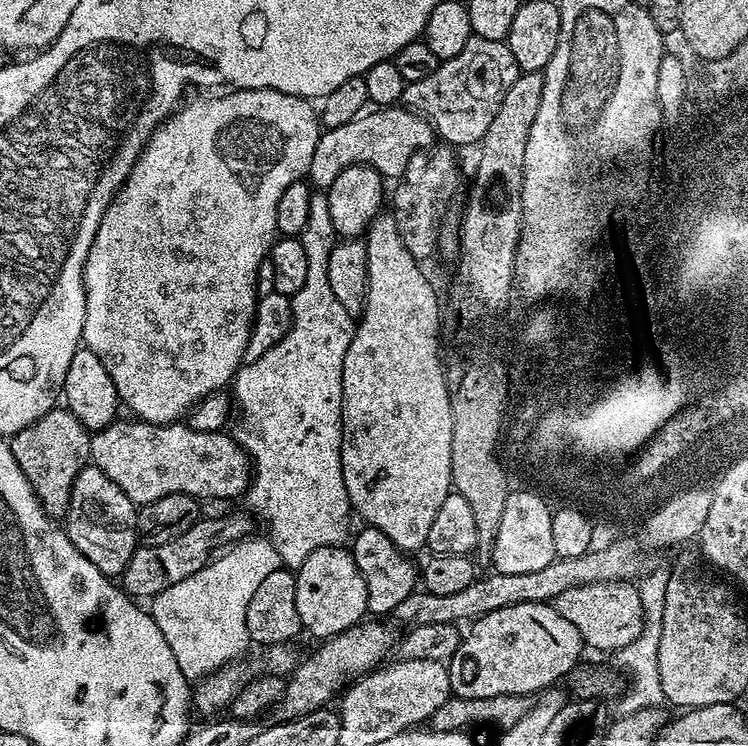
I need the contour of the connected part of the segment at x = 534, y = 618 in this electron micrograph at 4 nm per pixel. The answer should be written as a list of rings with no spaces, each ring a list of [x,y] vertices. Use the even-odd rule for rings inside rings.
[[[548,602],[502,606],[471,621],[469,628],[472,629],[463,633],[458,650],[447,661],[454,696],[494,698],[494,694],[540,694],[581,663],[582,641],[578,630]]]

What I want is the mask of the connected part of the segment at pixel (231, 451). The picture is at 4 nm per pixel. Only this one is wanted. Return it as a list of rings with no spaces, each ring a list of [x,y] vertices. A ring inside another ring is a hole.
[[[117,418],[105,428],[91,433],[91,463],[102,470],[102,474],[106,474],[106,478],[110,478],[110,482],[114,482],[114,486],[118,486],[118,490],[122,490],[122,494],[126,494],[133,504],[139,506],[158,502],[158,498],[166,498],[166,494],[186,494],[207,502],[232,500],[235,496],[243,497],[247,493],[252,478],[252,461],[244,453],[243,446],[232,439],[227,431],[194,430],[184,422],[151,424],[135,418],[128,420]]]

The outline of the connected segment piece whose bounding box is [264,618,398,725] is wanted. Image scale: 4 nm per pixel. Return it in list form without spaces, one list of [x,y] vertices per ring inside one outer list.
[[[368,618],[363,622],[350,626],[346,630],[342,630],[342,634],[337,636],[329,636],[327,640],[317,643],[316,649],[308,657],[301,659],[296,667],[292,669],[287,677],[284,692],[278,703],[265,715],[265,723],[281,724],[282,722],[296,720],[300,716],[310,714],[319,708],[329,707],[347,689],[350,678],[359,678],[375,669],[377,666],[385,663],[388,651],[395,649],[398,644],[397,633],[392,633],[392,628],[380,618]]]

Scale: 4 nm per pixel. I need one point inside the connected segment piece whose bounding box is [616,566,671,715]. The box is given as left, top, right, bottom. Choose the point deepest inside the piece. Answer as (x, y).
(639, 658)

